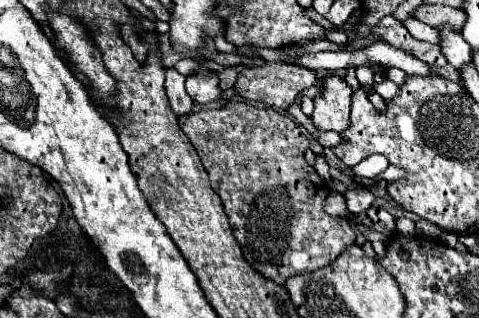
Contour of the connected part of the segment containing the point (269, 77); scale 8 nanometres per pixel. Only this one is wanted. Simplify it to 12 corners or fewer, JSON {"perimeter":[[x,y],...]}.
{"perimeter":[[287,63],[247,67],[237,95],[287,109],[319,81],[317,73]]}

